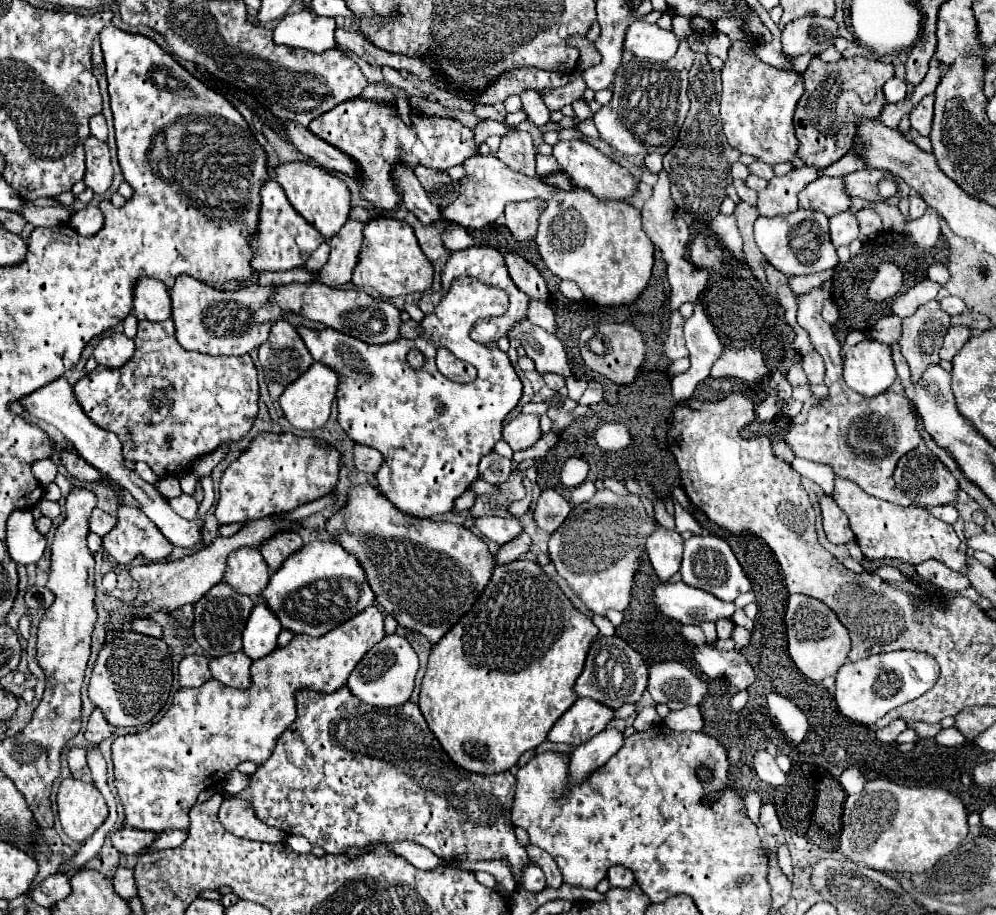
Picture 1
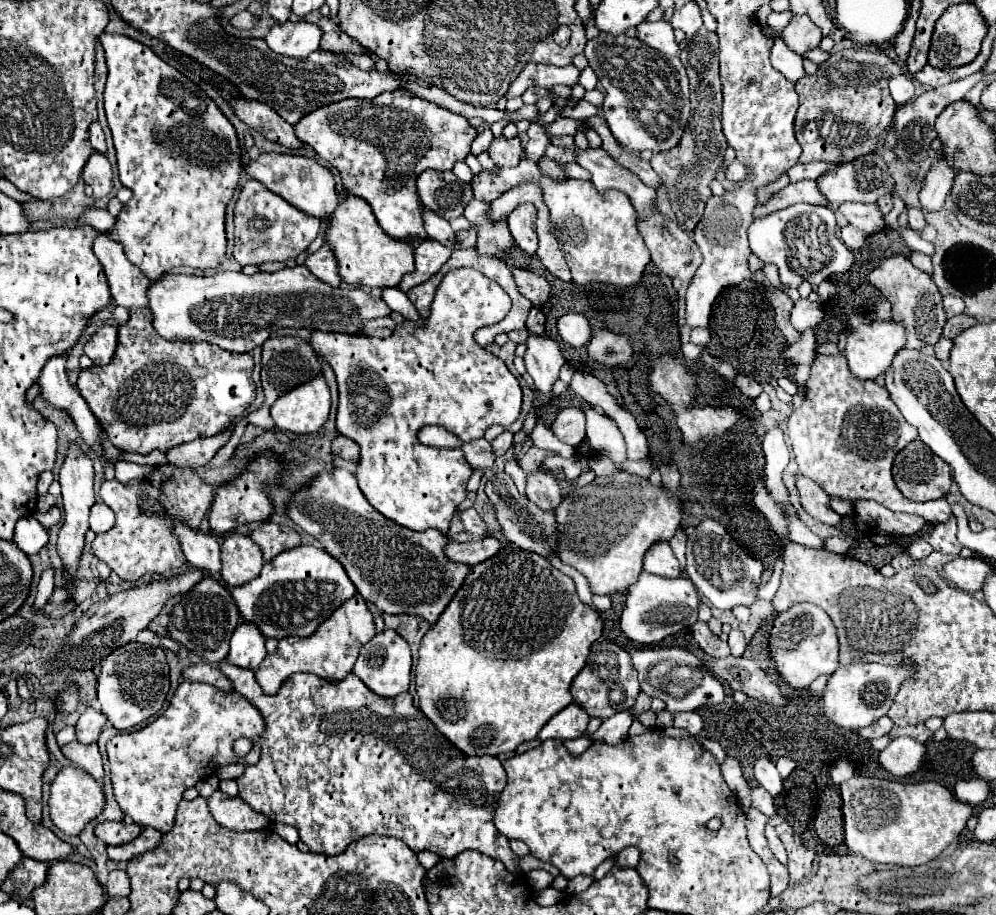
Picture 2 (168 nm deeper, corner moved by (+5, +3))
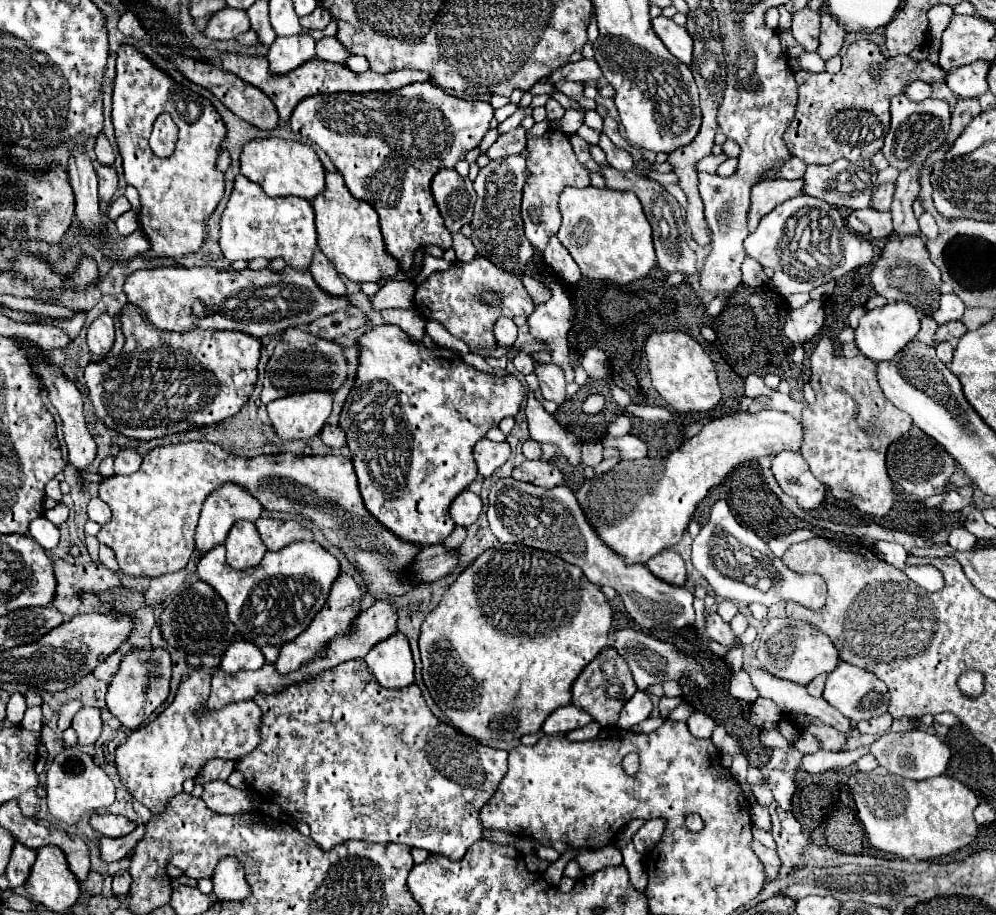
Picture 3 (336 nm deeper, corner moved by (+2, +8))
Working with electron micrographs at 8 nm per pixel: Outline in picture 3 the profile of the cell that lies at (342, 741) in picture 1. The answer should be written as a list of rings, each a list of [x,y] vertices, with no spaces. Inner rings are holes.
[[[353,659],[353,661],[341,663],[333,669],[315,673],[307,681],[293,683],[279,693],[257,693],[253,701],[259,705],[259,709],[263,713],[263,717],[261,717],[261,743],[249,755],[235,761],[235,769],[239,773],[243,773],[247,787],[253,789],[257,795],[261,795],[265,801],[277,803],[281,807],[281,811],[285,815],[289,815],[291,819],[307,823],[311,829],[311,839],[323,851],[329,851],[331,847],[335,847],[343,841],[349,841],[349,839],[363,839],[363,841],[373,841],[373,843],[375,841],[377,843],[405,843],[409,847],[421,847],[421,849],[427,849],[429,853],[439,853],[439,855],[445,855],[445,857],[457,861],[465,855],[469,845],[483,839],[485,827],[479,819],[479,811],[493,797],[503,775],[507,773],[507,751],[481,745],[479,741],[475,741],[475,739],[459,733],[451,725],[439,721],[425,705],[425,699],[421,697],[421,689],[415,683],[409,687],[403,687],[401,691],[399,689],[383,689],[373,679],[373,675],[369,675],[365,661]]]

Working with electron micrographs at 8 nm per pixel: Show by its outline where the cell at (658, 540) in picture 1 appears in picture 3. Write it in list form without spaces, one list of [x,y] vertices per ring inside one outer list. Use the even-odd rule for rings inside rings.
[[[663,549],[661,553],[657,553],[653,559],[647,561],[647,567],[653,575],[657,575],[659,579],[673,583],[673,585],[683,585],[687,579],[685,563],[683,563],[681,555],[671,549]]]

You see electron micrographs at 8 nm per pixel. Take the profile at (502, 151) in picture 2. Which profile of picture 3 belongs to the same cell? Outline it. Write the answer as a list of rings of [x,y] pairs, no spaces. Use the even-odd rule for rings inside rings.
[[[519,125],[517,129],[499,135],[499,139],[487,149],[487,157],[489,157],[489,159],[497,159],[497,157],[517,155],[517,153],[523,153],[525,145],[527,145],[525,129]]]

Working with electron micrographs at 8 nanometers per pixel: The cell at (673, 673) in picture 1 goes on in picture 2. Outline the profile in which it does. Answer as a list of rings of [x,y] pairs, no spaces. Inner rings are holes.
[[[640,648],[628,652],[630,652],[630,662],[638,672],[640,690],[652,698],[664,700],[666,710],[670,714],[696,710],[704,704],[720,704],[724,700],[722,684],[692,652],[682,648]]]

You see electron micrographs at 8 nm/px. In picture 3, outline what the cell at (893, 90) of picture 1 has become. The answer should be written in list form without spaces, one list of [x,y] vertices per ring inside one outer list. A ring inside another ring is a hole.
[[[911,81],[905,85],[905,97],[913,99],[913,101],[923,101],[927,97],[931,97],[931,85],[925,81]]]

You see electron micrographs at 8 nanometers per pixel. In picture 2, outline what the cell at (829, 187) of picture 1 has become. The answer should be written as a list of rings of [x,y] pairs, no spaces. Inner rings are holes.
[[[802,180],[802,182],[796,182],[796,184],[788,184],[786,188],[782,188],[782,192],[776,192],[768,202],[758,204],[754,208],[754,216],[762,218],[762,216],[768,216],[768,214],[772,214],[776,210],[788,208],[788,206],[792,206],[796,202],[828,206],[826,198],[820,194],[820,190],[816,186],[816,180]]]

